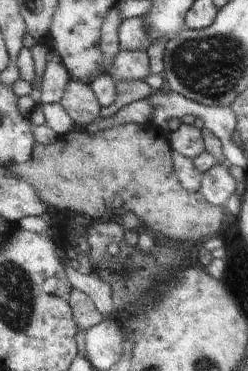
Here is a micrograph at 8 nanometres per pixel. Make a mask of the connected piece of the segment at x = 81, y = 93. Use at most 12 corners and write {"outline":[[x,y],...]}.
{"outline":[[71,80],[60,102],[78,125],[100,117],[91,84]]}

